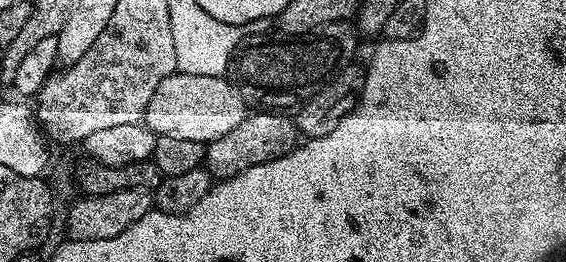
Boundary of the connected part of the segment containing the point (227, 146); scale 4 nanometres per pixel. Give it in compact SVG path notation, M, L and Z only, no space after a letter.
M254 111L246 116L239 126L232 127L228 135L220 135L220 139L206 145L205 168L211 178L225 179L240 175L240 171L248 171L248 167L256 167L260 163L268 163L277 157L288 155L300 144L300 134L293 116L282 111Z

